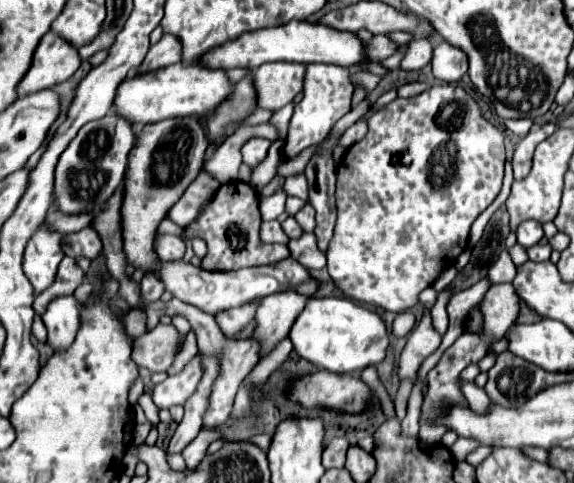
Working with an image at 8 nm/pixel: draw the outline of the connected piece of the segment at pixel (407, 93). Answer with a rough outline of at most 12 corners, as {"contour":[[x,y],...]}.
{"contour":[[412,82],[398,88],[400,98],[418,96],[428,86],[424,82]]}

